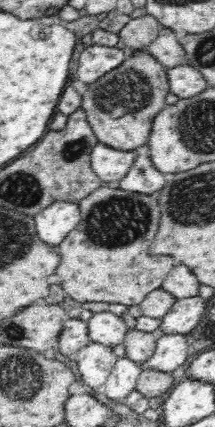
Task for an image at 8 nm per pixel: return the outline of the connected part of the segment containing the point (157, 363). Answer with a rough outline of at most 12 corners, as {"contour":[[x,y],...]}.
{"contour":[[161,336],[141,368],[171,373],[188,360],[187,336]]}

